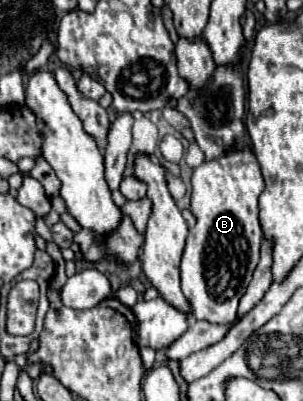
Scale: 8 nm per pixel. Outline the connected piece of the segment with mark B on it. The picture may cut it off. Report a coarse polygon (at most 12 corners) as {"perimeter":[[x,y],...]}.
{"perimeter":[[248,146],[194,170],[180,276],[196,320],[236,320],[260,260]]}

